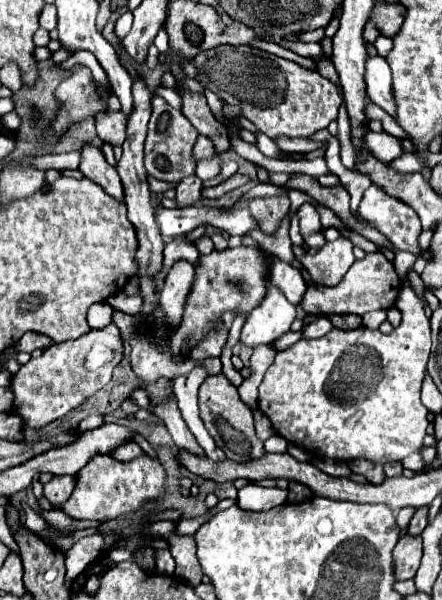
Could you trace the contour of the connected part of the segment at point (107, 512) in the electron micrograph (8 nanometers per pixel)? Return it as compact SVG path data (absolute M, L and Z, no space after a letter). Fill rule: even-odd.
M94 456L86 468L78 472L78 484L72 492L72 496L62 504L62 512L66 512L74 520L114 520L118 516L136 512L142 502L152 498L164 496L164 484L166 476L162 466L148 456L130 460L130 462L118 462L110 456Z

